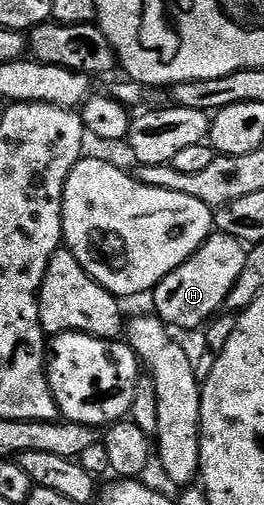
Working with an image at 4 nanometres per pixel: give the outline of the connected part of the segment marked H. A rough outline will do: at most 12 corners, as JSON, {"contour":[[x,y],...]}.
{"contour":[[210,235],[157,283],[156,315],[173,330],[224,309],[246,245]]}

